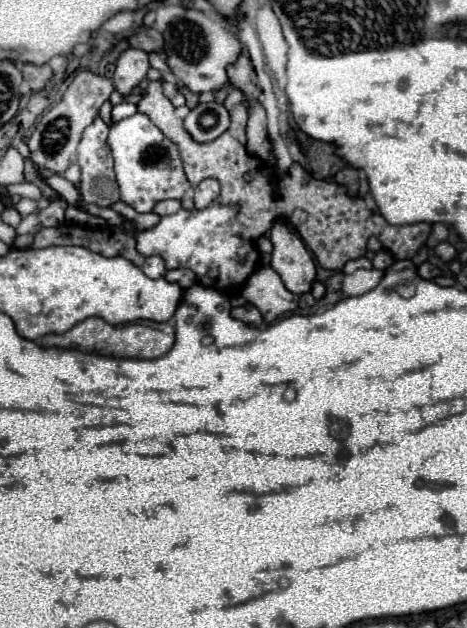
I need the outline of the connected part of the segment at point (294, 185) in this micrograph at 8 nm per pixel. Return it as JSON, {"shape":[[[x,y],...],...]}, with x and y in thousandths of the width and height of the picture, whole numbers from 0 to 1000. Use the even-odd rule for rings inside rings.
{"shape":[[[321,131],[313,153],[291,166],[296,178],[313,182],[355,220],[364,220],[390,248],[394,274],[407,290],[428,290],[441,283],[463,283],[471,290],[471,325],[505,325],[510,341],[497,350],[501,373],[522,382],[552,382],[570,373],[591,344],[621,347],[625,334],[647,331],[660,341],[660,350],[634,366],[672,401],[681,420],[698,430],[732,430],[745,414],[775,411],[784,401],[784,385],[792,376],[805,376],[818,392],[844,404],[848,414],[882,411],[895,395],[916,382],[925,360],[921,357],[878,357],[878,360],[839,360],[814,341],[801,341],[784,331],[775,315],[754,315],[741,309],[741,299],[728,293],[702,293],[694,287],[672,287],[647,264],[625,261],[612,280],[595,280],[587,268],[557,268],[552,255],[527,245],[527,156],[514,143],[497,140],[480,159],[480,169],[493,178],[493,204],[445,229],[424,229],[394,207],[390,191],[373,185],[368,162],[347,150],[343,131]],[[522,277],[535,280],[535,290],[522,287]]]}

